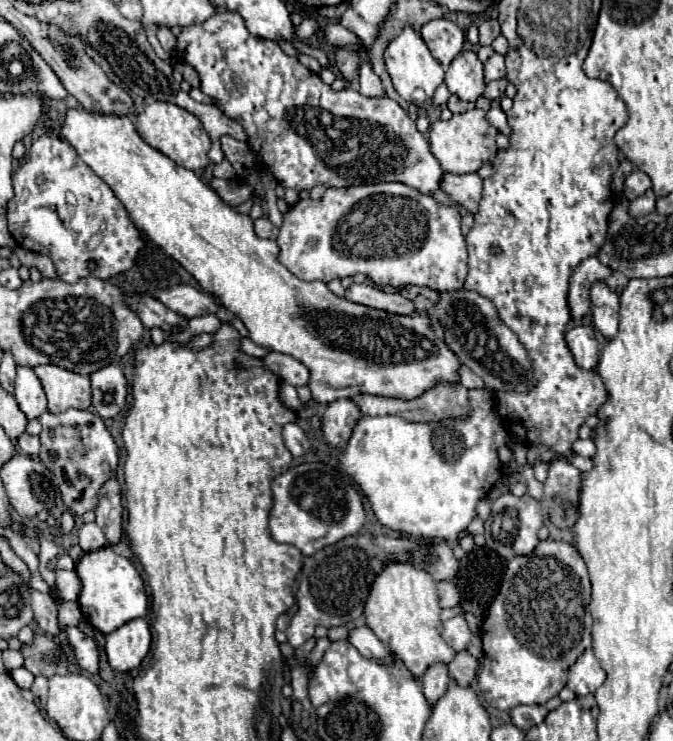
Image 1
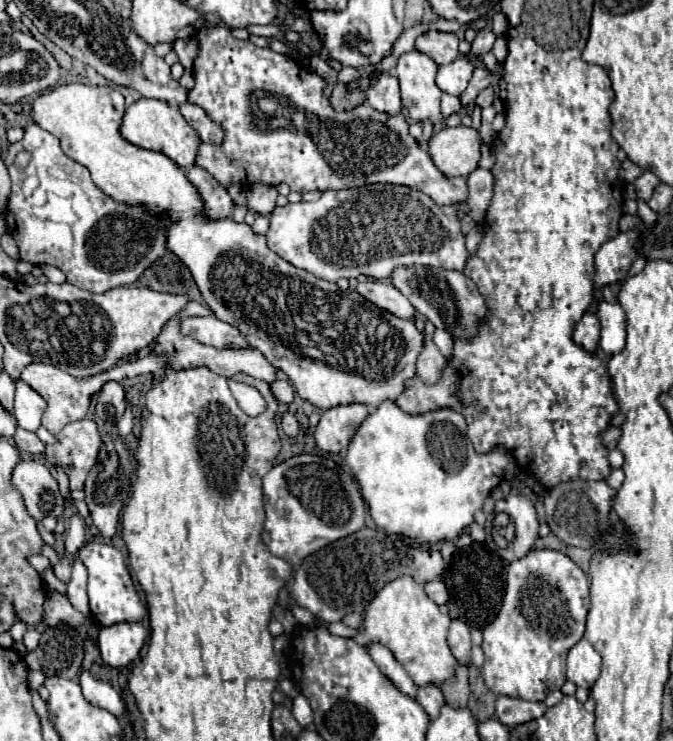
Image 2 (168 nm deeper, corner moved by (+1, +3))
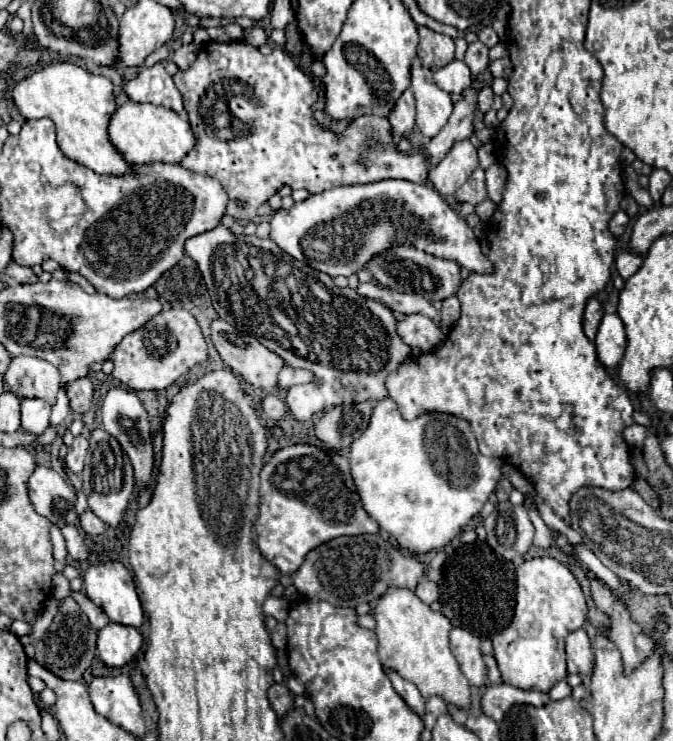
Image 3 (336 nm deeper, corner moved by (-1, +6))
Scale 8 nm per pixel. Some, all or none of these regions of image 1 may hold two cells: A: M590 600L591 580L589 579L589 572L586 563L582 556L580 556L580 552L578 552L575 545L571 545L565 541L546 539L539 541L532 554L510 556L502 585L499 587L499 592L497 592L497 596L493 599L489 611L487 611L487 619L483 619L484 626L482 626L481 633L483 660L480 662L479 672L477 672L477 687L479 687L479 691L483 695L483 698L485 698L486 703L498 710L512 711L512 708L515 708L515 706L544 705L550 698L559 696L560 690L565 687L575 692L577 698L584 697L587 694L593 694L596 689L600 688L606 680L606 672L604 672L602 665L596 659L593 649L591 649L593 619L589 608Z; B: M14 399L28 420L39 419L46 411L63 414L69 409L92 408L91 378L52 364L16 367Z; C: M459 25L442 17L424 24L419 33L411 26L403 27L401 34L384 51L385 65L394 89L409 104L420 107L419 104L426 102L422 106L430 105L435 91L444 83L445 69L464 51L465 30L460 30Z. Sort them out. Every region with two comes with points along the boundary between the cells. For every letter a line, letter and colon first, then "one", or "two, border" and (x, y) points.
A: two, border (590, 649), (587, 648), (568, 669), (566, 686)
B: two, border (32, 368), (31, 370), (45, 393), (47, 410)
C: two, border (419, 33), (431, 55), (444, 69)

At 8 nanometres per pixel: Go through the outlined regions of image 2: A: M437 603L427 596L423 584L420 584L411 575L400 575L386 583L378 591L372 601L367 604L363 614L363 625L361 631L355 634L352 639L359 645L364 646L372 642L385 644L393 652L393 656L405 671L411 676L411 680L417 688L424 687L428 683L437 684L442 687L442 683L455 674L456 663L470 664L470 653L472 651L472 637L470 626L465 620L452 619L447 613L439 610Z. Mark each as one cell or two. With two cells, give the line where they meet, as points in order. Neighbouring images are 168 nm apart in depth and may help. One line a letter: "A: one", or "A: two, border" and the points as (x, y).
A: two, border (452, 619), (448, 626), (446, 641), (450, 652), (458, 661)

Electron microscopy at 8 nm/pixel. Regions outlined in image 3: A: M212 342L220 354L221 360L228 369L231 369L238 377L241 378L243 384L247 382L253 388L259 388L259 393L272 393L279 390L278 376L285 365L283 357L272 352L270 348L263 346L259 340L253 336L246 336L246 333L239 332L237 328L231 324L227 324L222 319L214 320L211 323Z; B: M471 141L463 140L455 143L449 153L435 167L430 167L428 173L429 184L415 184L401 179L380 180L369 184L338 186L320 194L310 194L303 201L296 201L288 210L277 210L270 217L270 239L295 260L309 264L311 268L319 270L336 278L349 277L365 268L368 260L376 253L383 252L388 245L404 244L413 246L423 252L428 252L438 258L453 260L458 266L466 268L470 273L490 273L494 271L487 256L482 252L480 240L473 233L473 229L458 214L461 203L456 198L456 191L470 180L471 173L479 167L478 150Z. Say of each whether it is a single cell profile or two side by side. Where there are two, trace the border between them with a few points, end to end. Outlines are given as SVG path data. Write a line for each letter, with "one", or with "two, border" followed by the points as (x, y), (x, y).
A: one
B: two, border (429, 183), (443, 198), (457, 211)

